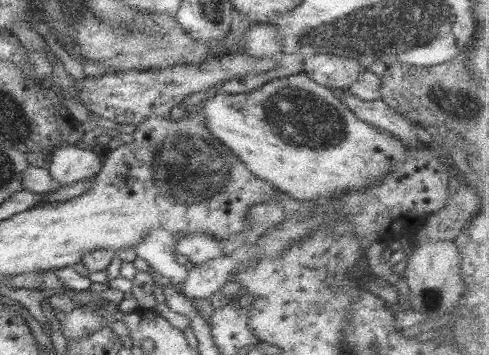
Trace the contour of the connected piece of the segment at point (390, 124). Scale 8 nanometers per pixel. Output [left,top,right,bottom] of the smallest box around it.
[331,89,421,146]

